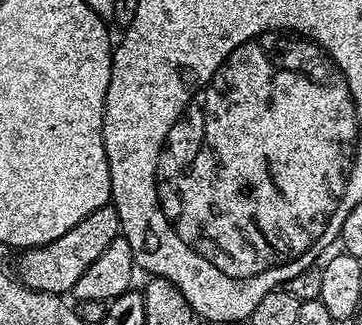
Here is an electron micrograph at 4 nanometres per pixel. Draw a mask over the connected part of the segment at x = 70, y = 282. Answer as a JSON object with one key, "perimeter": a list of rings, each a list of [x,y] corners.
{"perimeter":[[[115,206],[97,209],[97,213],[89,213],[85,221],[77,221],[77,225],[73,225],[73,229],[65,233],[65,237],[57,237],[57,241],[44,247],[24,250],[20,254],[23,256],[19,259],[17,278],[34,291],[66,296],[74,292],[81,273],[85,273],[85,269],[89,269],[89,265],[93,265],[93,261],[97,261],[97,257],[101,257],[101,253],[105,253],[105,249],[109,249],[111,242],[120,238],[120,235],[119,214]]]}

